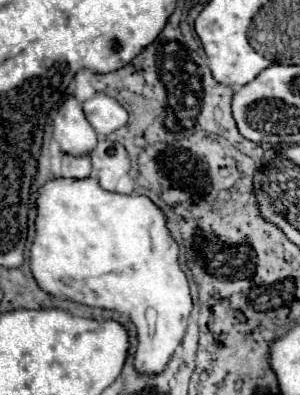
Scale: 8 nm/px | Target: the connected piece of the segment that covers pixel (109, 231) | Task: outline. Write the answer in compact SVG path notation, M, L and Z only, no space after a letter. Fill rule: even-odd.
M86 177L86 179L54 179L48 181L42 189L40 189L40 197L38 197L38 217L36 217L36 237L34 243L30 247L30 267L32 267L32 275L38 283L38 287L54 297L66 297L74 303L82 303L88 307L102 307L102 309L110 309L110 311L118 311L122 315L126 315L134 325L136 325L136 333L138 333L138 347L136 347L136 355L134 355L134 367L138 373L142 375L160 375L166 367L166 363L170 361L170 357L174 355L176 347L182 343L182 337L186 333L188 327L188 315L192 311L192 299L190 299L190 291L188 291L188 279L182 273L180 265L178 265L178 245L176 241L170 237L168 227L166 227L166 217L164 213L144 195L118 195L118 193L110 193L104 191L96 179Z

